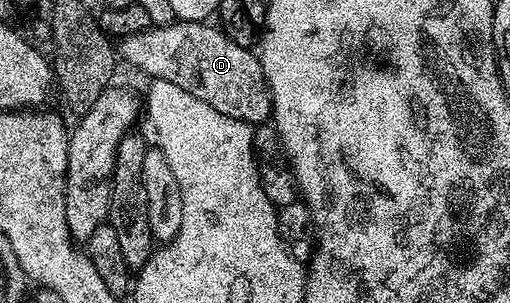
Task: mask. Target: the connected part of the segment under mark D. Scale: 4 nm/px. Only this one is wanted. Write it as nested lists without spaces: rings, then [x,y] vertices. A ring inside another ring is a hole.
[[[180,20],[165,25],[153,24],[148,30],[124,35],[119,42],[119,54],[120,57],[122,54],[127,63],[145,72],[147,77],[179,86],[191,96],[227,116],[230,121],[242,121],[249,126],[258,126],[272,117],[272,102],[268,96],[268,86],[265,85],[260,57],[250,47],[235,44],[216,25],[208,26],[205,22]]]

